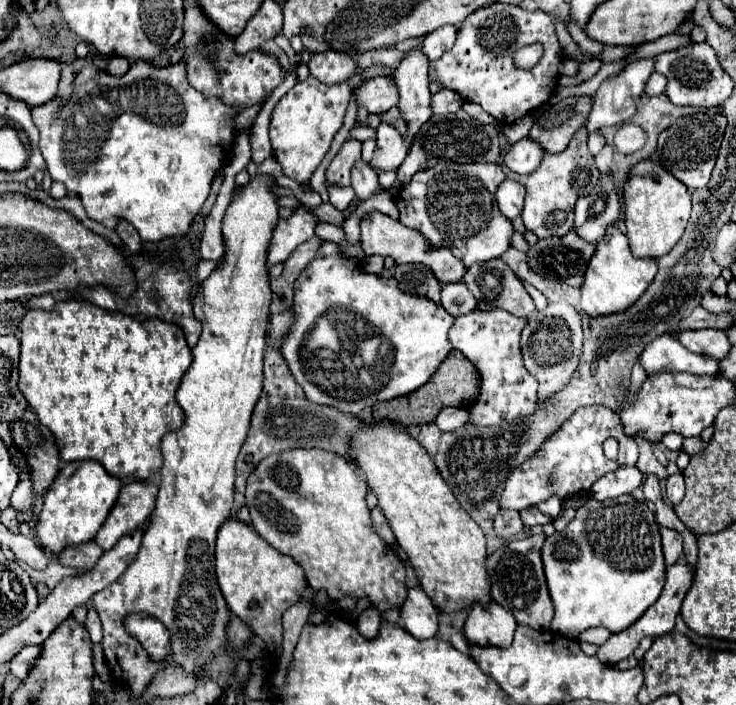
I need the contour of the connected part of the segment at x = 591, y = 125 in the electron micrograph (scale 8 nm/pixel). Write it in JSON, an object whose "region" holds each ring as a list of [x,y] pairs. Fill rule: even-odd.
{"region":[[[640,59],[640,61],[634,61],[630,63],[622,73],[612,75],[608,77],[596,91],[594,95],[594,107],[592,107],[592,113],[588,117],[588,123],[586,123],[586,131],[588,133],[594,133],[594,131],[600,131],[602,127],[614,127],[614,125],[620,125],[624,121],[628,121],[634,113],[636,113],[636,99],[640,99],[640,95],[644,93],[644,87],[646,87],[646,81],[648,77],[652,75],[652,59]]]}

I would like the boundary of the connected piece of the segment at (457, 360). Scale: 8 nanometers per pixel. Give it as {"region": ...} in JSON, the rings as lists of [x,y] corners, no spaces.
{"region":[[[454,349],[454,351],[450,351],[450,355],[442,363],[442,367],[438,367],[438,371],[428,379],[428,383],[424,383],[412,395],[404,395],[402,399],[376,403],[372,407],[372,415],[374,415],[374,419],[390,419],[404,427],[424,425],[424,423],[432,423],[442,407],[450,405],[450,407],[468,409],[474,403],[474,399],[478,397],[478,391],[480,391],[480,379],[478,379],[478,373],[474,371],[474,365],[460,351]]]}

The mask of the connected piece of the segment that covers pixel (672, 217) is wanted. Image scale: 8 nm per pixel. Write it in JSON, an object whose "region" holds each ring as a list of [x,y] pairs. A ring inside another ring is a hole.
{"region":[[[642,161],[632,169],[630,181],[624,185],[626,237],[632,255],[638,259],[660,259],[680,241],[690,217],[690,191],[678,183],[668,171],[654,161]]]}

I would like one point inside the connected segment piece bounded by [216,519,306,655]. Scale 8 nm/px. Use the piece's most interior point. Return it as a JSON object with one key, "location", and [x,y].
{"location":[259,583]}

